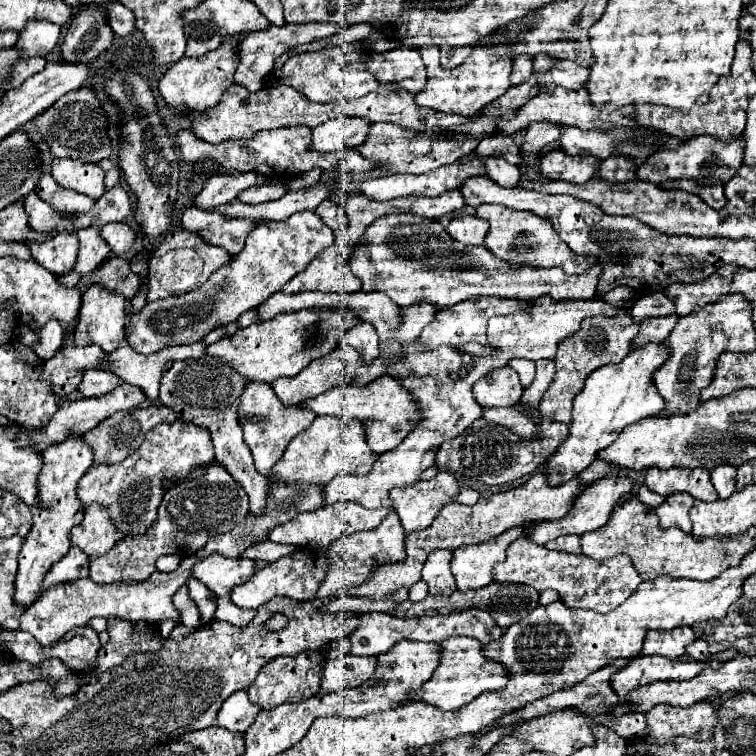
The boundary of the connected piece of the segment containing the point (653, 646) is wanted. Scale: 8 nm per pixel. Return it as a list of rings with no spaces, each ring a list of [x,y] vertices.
[[[678,627],[676,631],[652,631],[644,641],[644,655],[662,655],[668,659],[676,659],[686,653],[686,645],[696,639],[692,627]]]

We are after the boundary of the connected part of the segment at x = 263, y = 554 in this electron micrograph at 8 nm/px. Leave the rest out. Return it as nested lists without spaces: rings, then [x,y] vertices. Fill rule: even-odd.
[[[264,541],[264,543],[258,543],[256,547],[252,547],[250,551],[244,553],[244,557],[250,557],[254,561],[266,561],[266,563],[272,563],[284,555],[290,555],[294,551],[292,545],[278,545],[278,543],[272,543],[272,541]]]

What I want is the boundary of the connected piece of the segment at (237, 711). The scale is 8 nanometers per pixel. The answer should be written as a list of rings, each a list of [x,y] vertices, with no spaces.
[[[236,691],[236,695],[230,695],[224,705],[218,711],[216,725],[224,727],[232,733],[246,733],[248,727],[254,723],[256,715],[260,713],[260,707],[248,699],[246,691]]]

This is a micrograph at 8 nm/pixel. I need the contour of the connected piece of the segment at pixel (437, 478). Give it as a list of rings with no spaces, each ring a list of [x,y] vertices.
[[[438,471],[432,479],[390,491],[394,509],[406,533],[420,531],[432,525],[440,509],[454,499],[458,483],[452,473]]]

